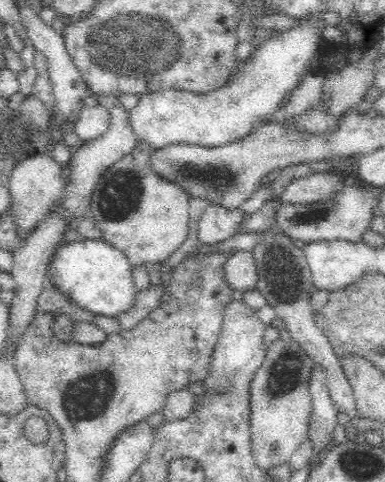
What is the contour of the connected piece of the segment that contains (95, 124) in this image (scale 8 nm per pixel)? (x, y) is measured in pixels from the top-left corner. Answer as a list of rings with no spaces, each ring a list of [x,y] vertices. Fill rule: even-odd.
[[[91,98],[83,103],[75,118],[72,131],[75,138],[86,143],[101,136],[109,126],[109,109]]]

